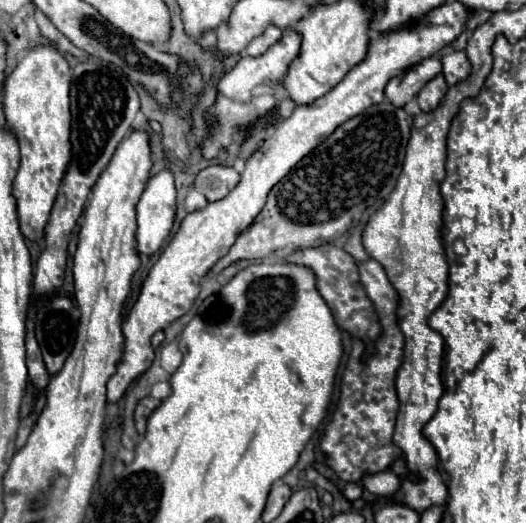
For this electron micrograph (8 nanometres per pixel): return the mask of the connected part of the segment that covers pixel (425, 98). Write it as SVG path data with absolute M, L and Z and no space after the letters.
M443 74L435 76L435 78L433 78L429 84L425 84L425 86L421 88L421 92L417 94L419 108L421 108L423 112L433 112L433 110L439 106L439 102L443 100L443 96L447 94L447 90L449 90L449 86L447 86L447 82L445 82L445 76L443 76Z

